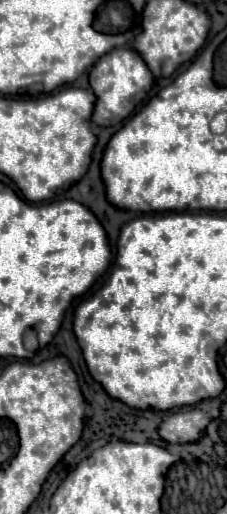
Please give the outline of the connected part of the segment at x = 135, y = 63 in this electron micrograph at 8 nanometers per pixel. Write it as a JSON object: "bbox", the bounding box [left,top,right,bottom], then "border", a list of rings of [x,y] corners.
{"bbox":[88,47,154,127],"border":[[[128,47],[112,49],[104,57],[100,57],[88,77],[90,77],[88,79],[90,87],[96,95],[92,123],[96,123],[100,127],[112,127],[112,125],[118,125],[120,121],[124,121],[126,117],[130,117],[134,113],[134,109],[138,107],[138,103],[144,99],[144,95],[150,91],[152,81],[154,81],[152,73],[148,71],[146,63],[142,61],[142,57],[134,49],[128,49]]]}

